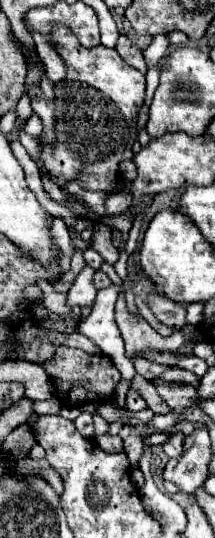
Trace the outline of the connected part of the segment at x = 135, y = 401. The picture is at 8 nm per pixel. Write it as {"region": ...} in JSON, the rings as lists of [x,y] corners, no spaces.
{"region":[[[128,390],[128,394],[126,394],[126,408],[130,410],[130,412],[138,412],[138,410],[144,410],[146,408],[146,402],[144,402],[144,398],[140,396],[140,392],[138,390]]]}

